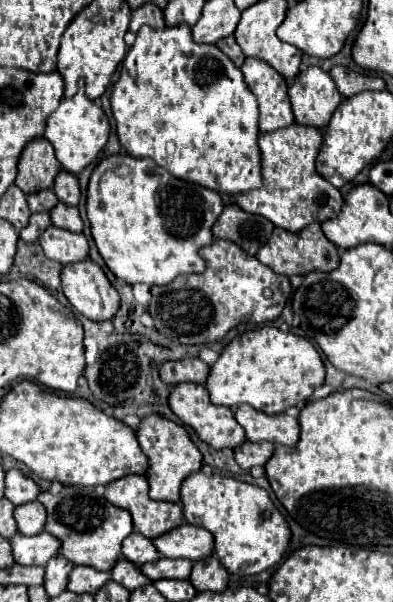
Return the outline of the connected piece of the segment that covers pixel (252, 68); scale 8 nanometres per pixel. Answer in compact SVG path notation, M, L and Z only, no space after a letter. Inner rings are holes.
M246 58L240 70L250 92L258 98L260 132L272 132L294 124L286 80L258 58Z

